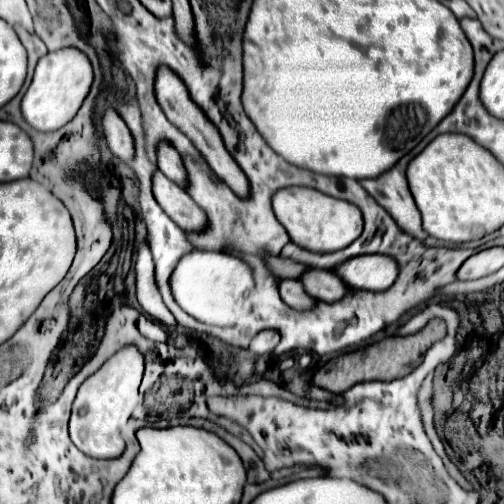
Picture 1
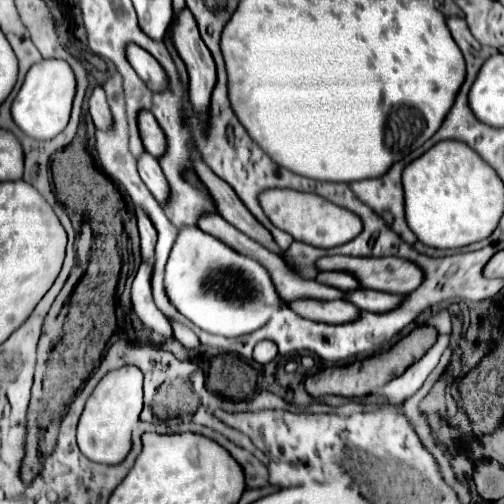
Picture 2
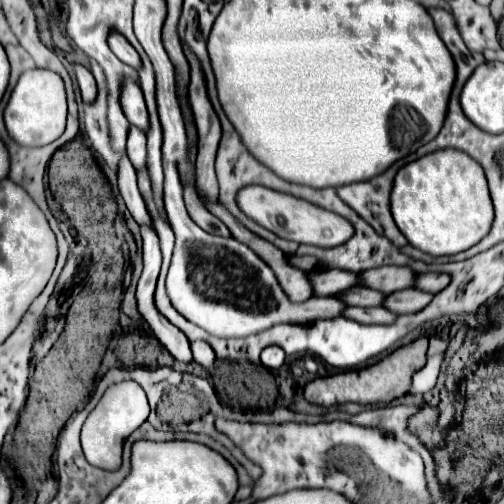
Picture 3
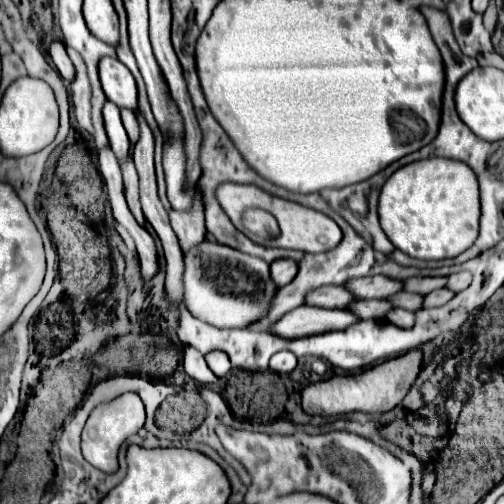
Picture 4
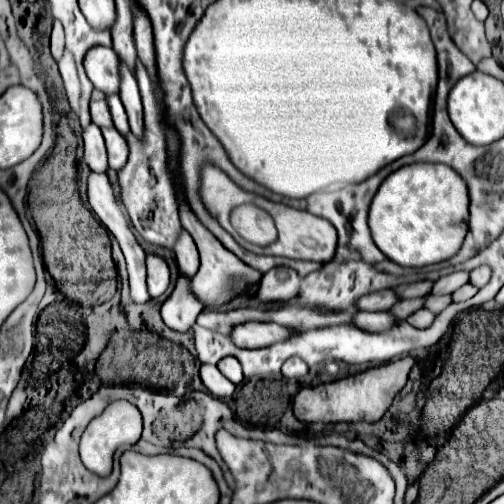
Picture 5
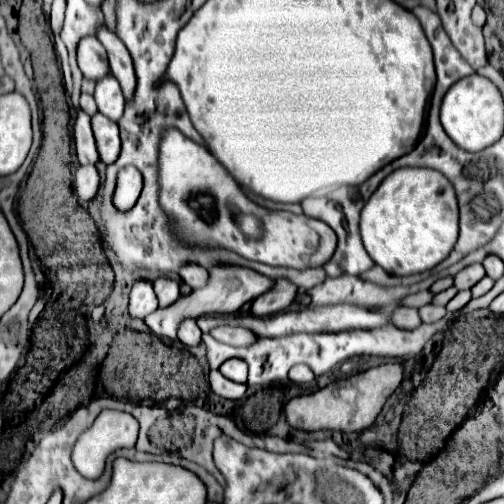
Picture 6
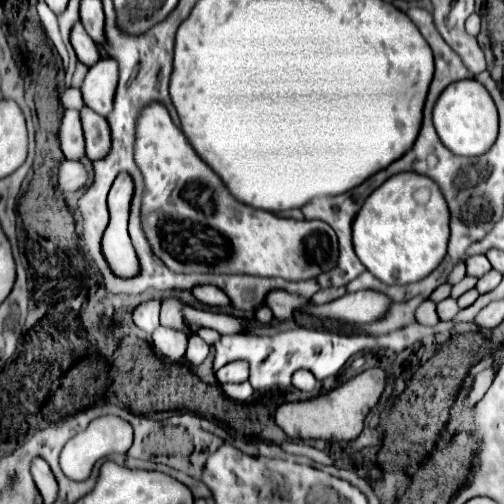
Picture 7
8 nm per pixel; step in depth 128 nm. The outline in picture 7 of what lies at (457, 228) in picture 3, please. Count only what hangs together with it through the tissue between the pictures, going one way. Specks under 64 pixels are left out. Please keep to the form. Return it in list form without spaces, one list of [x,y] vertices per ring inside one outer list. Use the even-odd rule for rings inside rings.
[[[400,172],[376,188],[362,204],[354,224],[354,252],[372,276],[384,284],[412,284],[426,278],[446,256],[450,236],[448,206],[440,188],[414,172]]]

